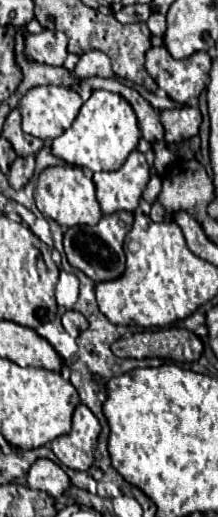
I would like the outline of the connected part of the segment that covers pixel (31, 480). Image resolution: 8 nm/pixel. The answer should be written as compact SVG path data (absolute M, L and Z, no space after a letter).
M37 459L31 465L31 469L27 473L27 485L31 489L45 491L51 497L59 497L71 487L67 473L51 459Z

